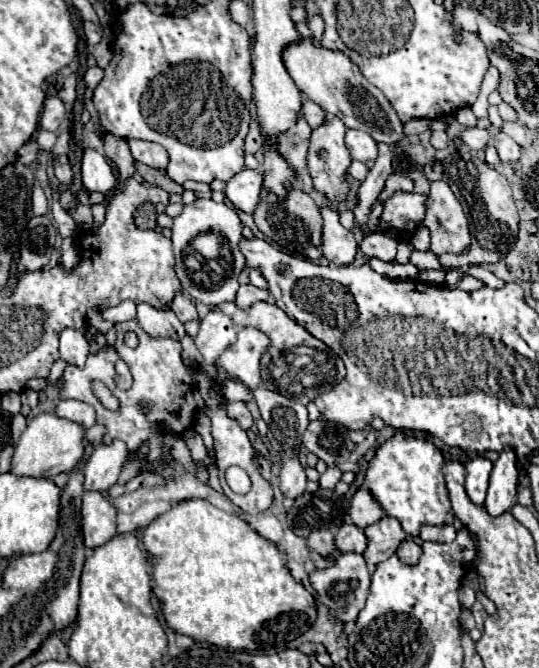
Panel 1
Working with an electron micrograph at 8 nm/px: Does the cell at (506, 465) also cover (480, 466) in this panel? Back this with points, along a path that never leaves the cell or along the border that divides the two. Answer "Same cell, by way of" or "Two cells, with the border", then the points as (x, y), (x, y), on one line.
Two cells, with the border (484, 505), (487, 490), (489, 487), (490, 475), (494, 468), (494, 460)

